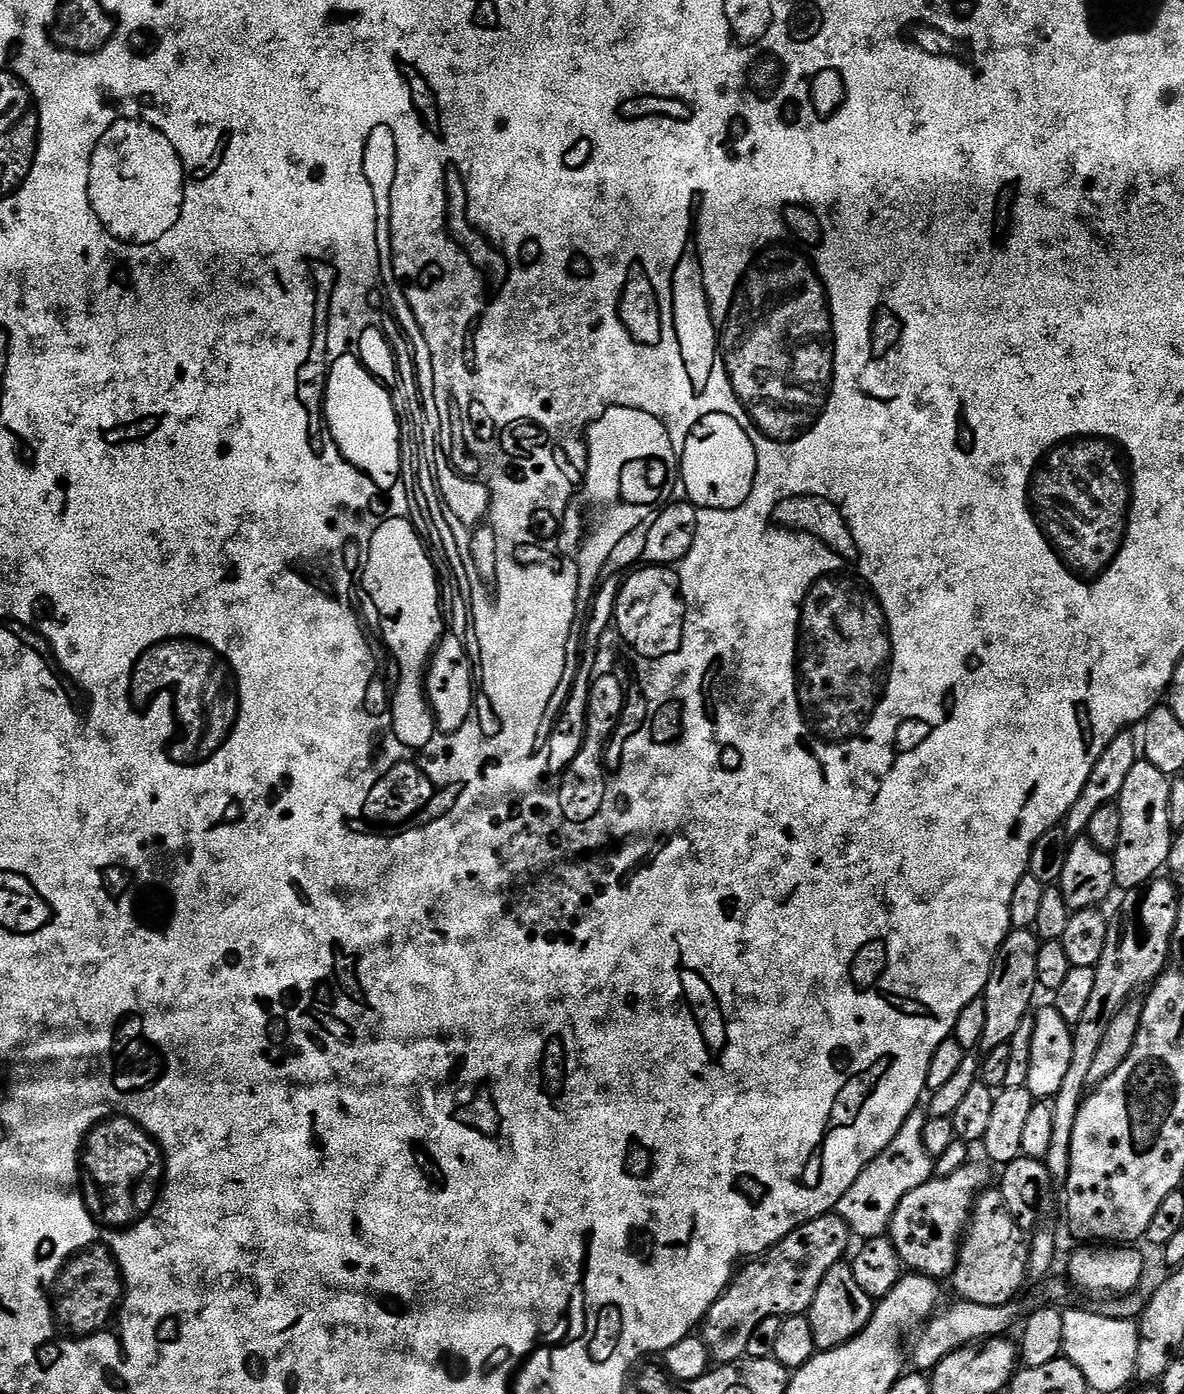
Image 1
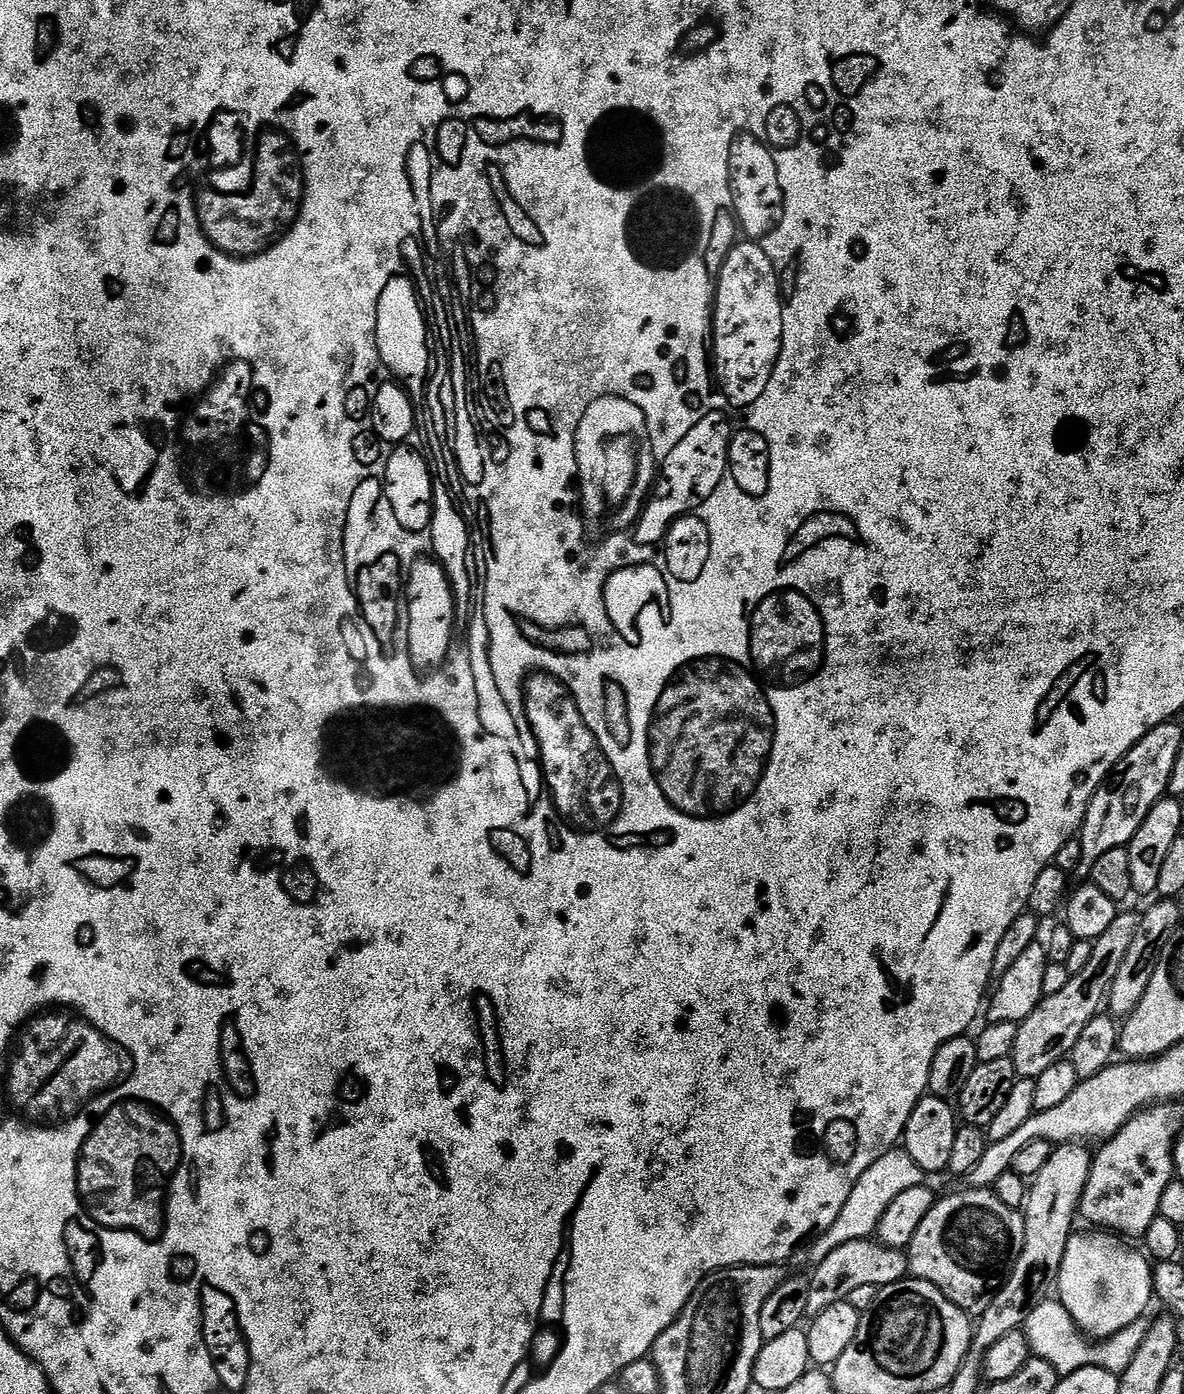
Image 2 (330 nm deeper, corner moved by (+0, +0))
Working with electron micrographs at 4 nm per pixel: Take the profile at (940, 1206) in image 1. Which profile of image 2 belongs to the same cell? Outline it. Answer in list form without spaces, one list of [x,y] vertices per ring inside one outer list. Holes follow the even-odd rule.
[[[875,1239],[855,1240],[846,1242],[846,1246],[838,1246],[834,1254],[830,1254],[820,1264],[815,1265],[810,1276],[810,1302],[808,1316],[816,1316],[826,1310],[831,1304],[847,1298],[858,1286],[874,1286],[884,1288],[905,1279],[909,1275],[908,1257],[901,1249],[890,1248]]]

